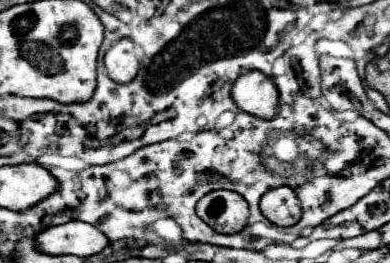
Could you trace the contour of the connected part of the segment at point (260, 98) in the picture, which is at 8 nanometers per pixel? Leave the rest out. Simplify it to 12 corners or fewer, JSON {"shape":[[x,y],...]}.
{"shape":[[261,71],[231,85],[235,105],[255,117],[277,113],[277,87]]}

